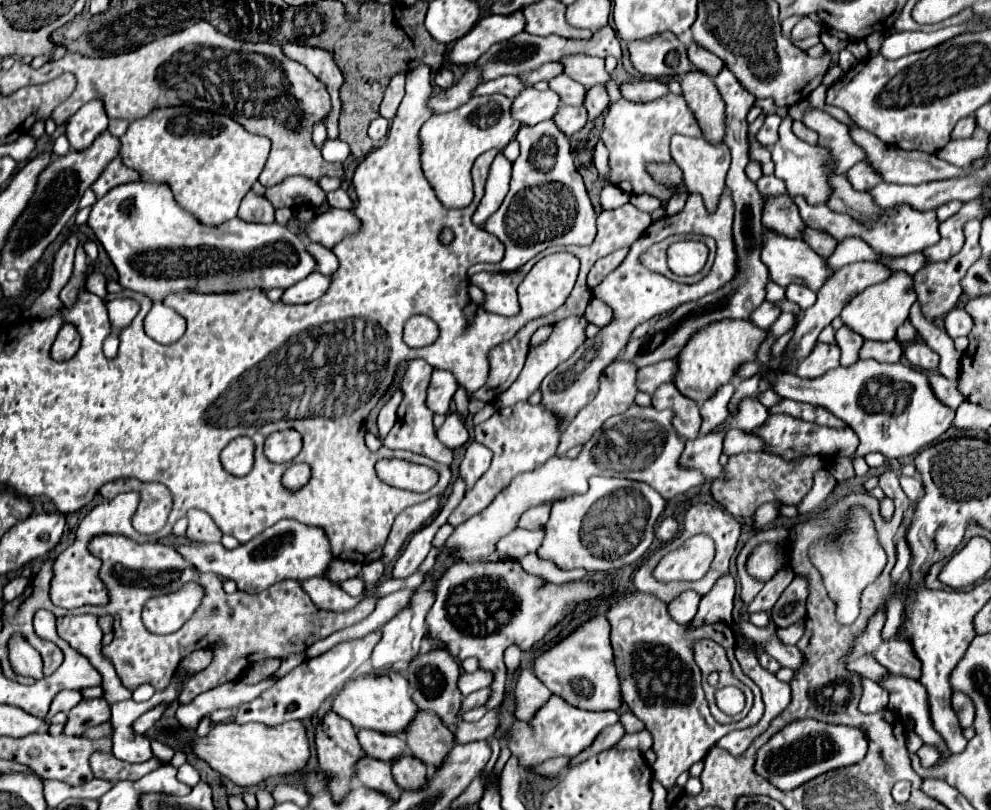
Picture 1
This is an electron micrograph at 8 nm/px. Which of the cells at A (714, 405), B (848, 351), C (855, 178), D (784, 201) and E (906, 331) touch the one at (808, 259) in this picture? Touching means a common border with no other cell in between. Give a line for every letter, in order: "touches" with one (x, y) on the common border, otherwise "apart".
A: apart
B: apart
C: apart
D: touches (783, 235)
E: apart

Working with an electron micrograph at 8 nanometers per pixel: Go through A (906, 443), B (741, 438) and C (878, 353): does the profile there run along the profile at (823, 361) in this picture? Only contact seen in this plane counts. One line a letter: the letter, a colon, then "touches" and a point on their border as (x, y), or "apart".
A: touches (816, 377)
B: apart
C: apart

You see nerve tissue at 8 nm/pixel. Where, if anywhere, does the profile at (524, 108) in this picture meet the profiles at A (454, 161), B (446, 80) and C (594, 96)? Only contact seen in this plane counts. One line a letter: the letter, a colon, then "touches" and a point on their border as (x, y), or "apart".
A: touches (513, 114)
B: apart
C: apart

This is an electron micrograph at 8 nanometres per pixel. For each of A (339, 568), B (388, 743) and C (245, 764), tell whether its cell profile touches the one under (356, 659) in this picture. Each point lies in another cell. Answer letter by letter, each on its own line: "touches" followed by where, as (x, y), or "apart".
A: apart
B: apart
C: touches (263, 723)

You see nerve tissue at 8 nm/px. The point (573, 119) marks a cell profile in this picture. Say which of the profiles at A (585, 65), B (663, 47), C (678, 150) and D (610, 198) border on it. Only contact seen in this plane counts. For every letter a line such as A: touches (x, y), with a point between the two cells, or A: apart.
A: apart
B: apart
C: apart
D: apart

